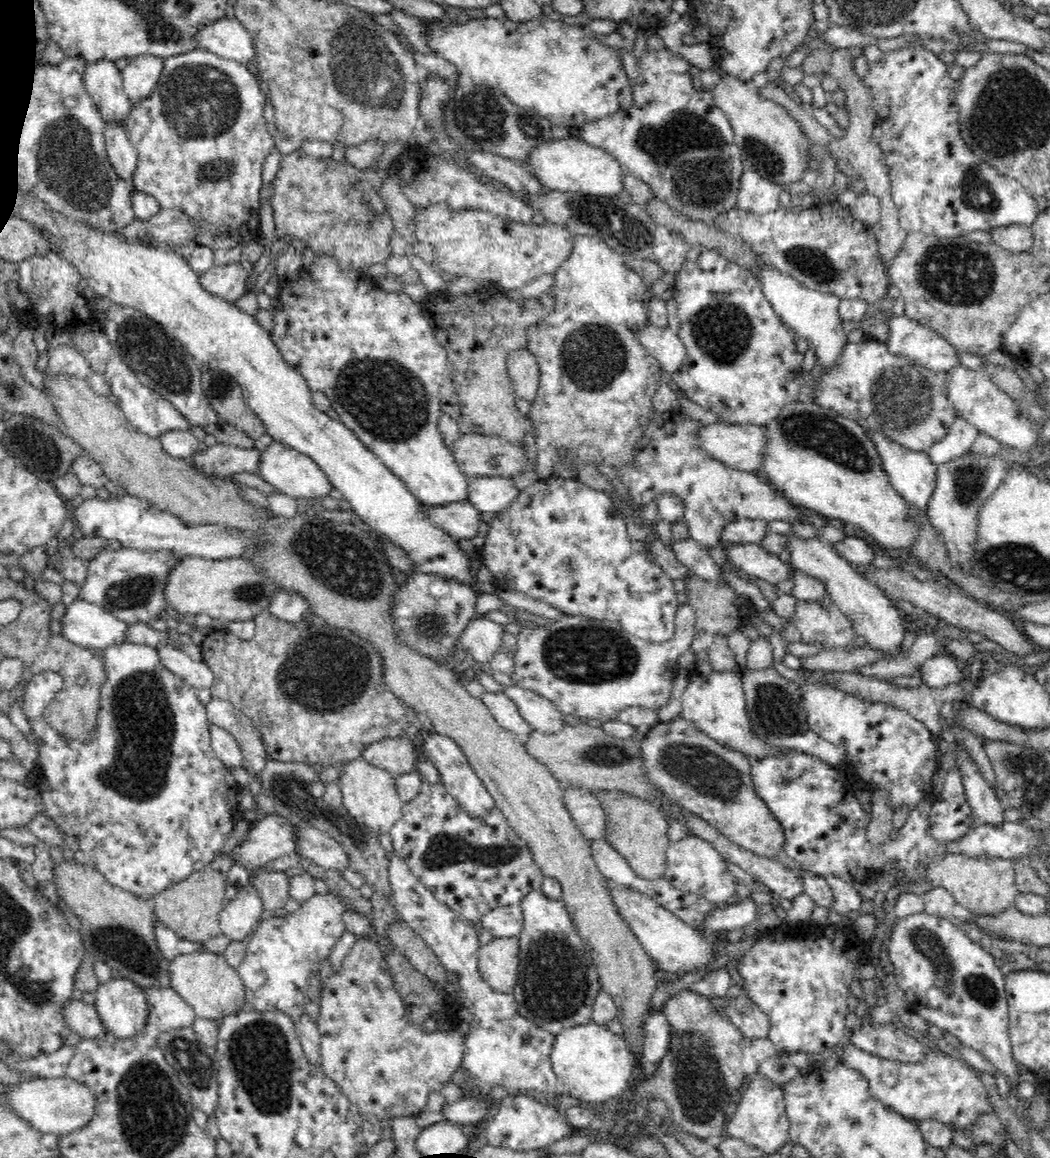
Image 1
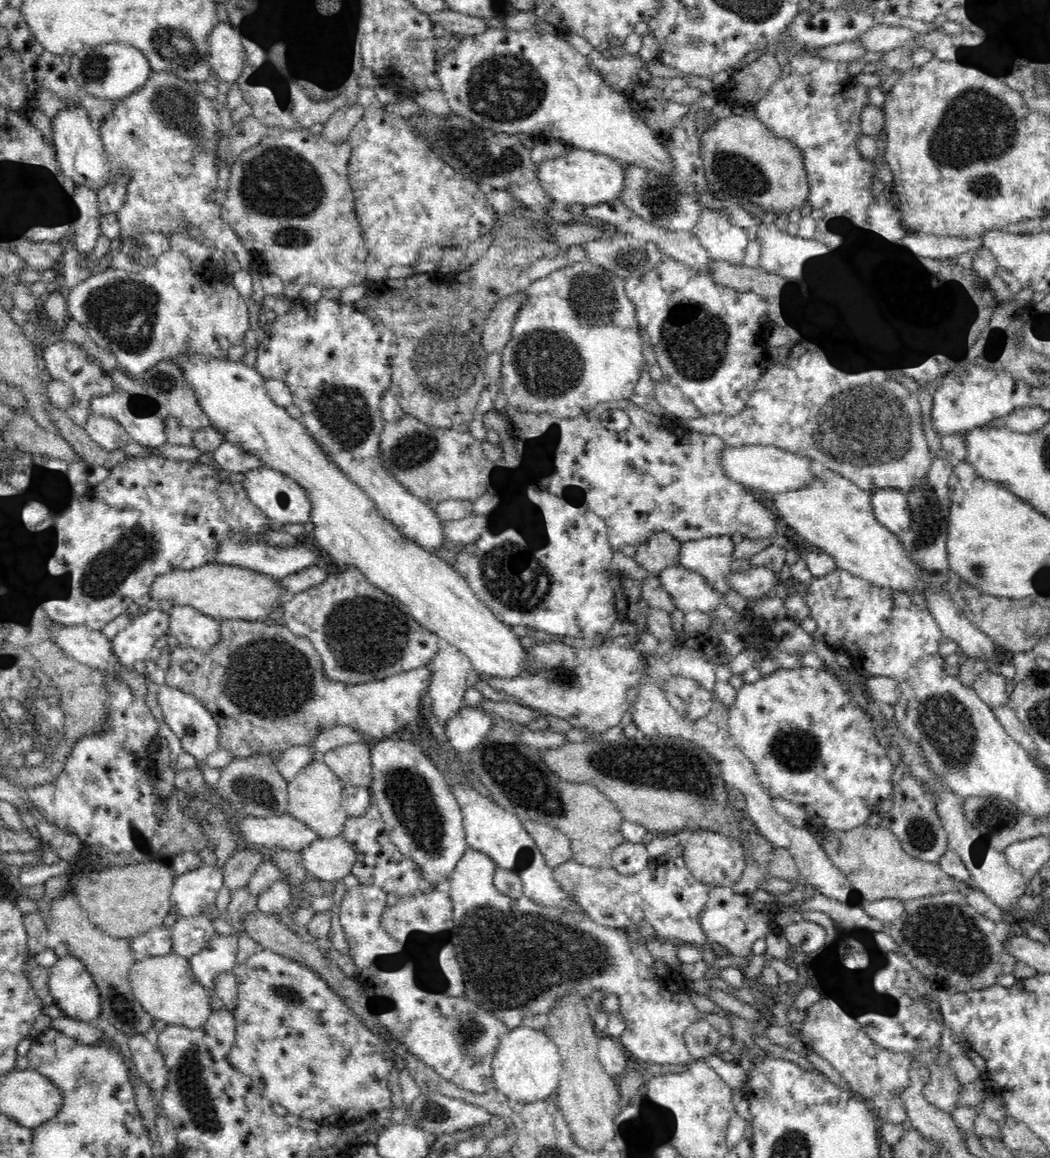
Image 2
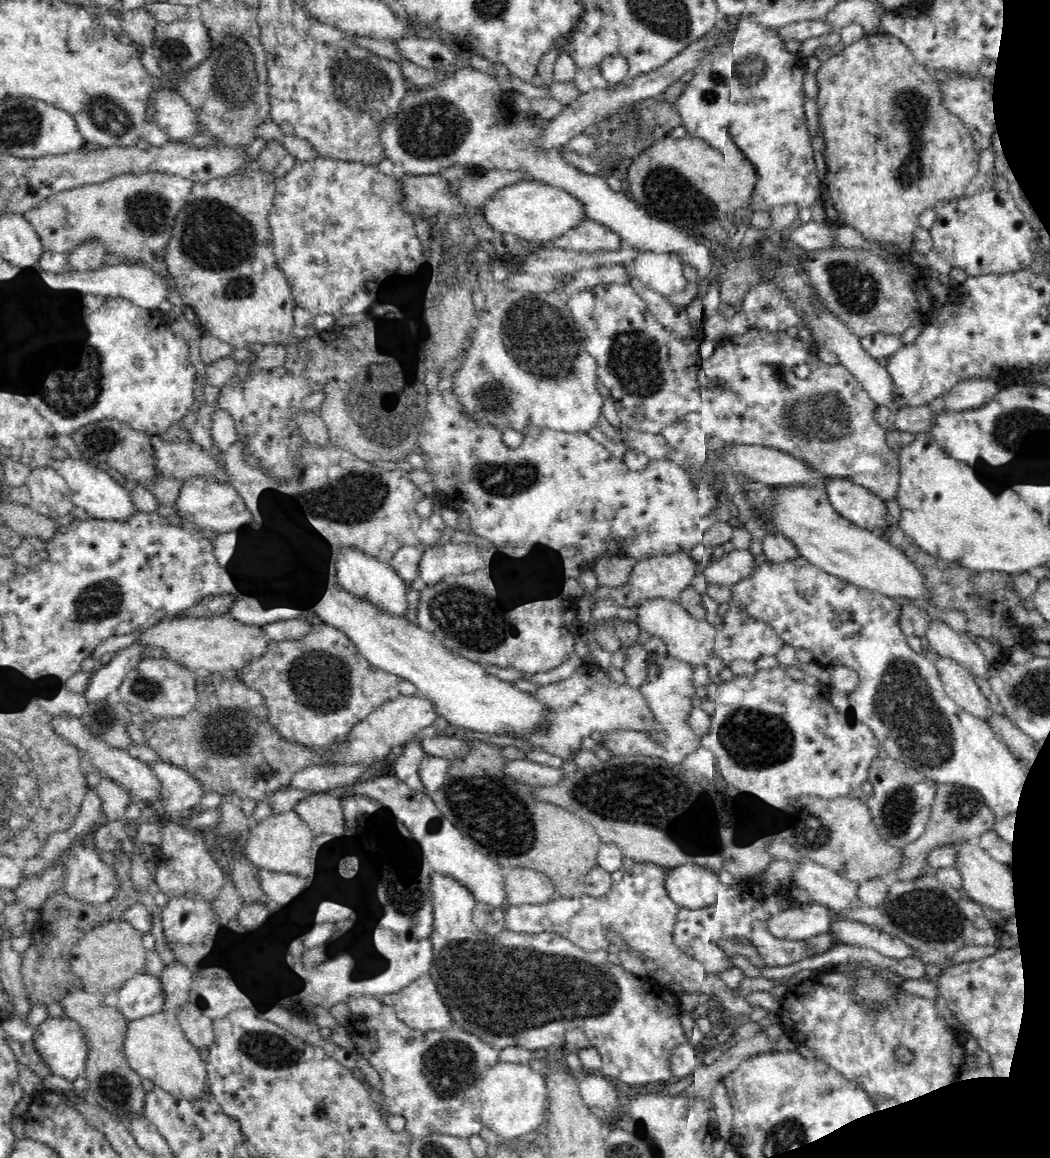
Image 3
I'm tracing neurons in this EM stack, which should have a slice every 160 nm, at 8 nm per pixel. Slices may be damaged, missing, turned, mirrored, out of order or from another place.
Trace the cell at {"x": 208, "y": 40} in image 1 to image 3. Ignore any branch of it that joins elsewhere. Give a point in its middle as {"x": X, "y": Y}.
{"x": 171, "y": 113}

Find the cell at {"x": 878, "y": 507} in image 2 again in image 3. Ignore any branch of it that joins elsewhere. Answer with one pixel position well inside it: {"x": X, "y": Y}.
{"x": 863, "y": 508}

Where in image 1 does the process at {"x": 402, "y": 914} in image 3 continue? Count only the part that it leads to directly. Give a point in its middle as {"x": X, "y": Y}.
{"x": 458, "y": 778}

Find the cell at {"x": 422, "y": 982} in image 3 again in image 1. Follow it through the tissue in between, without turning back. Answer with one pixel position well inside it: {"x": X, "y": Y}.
{"x": 499, "y": 963}

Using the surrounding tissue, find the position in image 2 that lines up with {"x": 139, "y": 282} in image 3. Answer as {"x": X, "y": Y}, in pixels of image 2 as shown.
{"x": 211, "y": 223}

